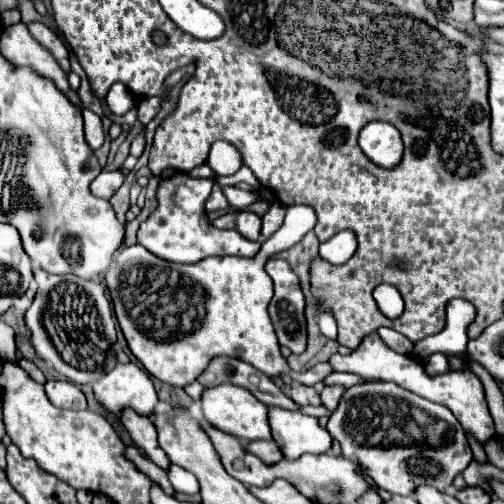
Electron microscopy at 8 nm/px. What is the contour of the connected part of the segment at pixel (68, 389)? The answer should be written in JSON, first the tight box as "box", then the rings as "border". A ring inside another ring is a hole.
{"box":[45,380,87,410],"border":[[[49,380],[49,382],[45,382],[45,394],[51,400],[51,404],[57,408],[67,408],[67,410],[85,410],[87,408],[85,394],[73,382]]]}

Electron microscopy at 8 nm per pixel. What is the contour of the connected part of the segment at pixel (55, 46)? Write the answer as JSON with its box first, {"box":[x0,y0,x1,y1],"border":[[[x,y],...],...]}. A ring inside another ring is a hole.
{"box":[29,22,69,72],"border":[[[29,22],[29,32],[47,48],[51,50],[51,54],[55,56],[55,60],[59,60],[61,68],[65,72],[69,72],[69,58],[67,58],[67,50],[63,46],[63,42],[57,38],[57,34],[43,22]]]}

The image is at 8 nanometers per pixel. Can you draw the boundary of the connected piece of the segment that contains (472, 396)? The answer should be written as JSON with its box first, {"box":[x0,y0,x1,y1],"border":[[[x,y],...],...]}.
{"box":[329,332,495,444],"border":[[[371,332],[363,338],[363,342],[347,356],[341,354],[333,354],[329,358],[331,366],[337,372],[353,372],[363,376],[365,380],[389,380],[395,382],[399,386],[403,386],[405,390],[447,406],[453,416],[461,422],[461,426],[465,428],[465,432],[471,432],[481,444],[485,444],[491,436],[495,436],[495,426],[487,408],[487,400],[485,400],[485,392],[483,392],[483,384],[479,382],[479,378],[473,372],[447,372],[447,374],[439,374],[439,376],[427,376],[423,370],[423,364],[409,356],[409,354],[397,354],[393,352],[381,338],[377,332]]]}

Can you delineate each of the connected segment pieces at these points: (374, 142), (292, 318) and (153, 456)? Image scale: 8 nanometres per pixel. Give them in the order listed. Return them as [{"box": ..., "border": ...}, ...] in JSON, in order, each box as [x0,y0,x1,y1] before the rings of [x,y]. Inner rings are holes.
[{"box":[359,122,403,168],"border":[[[371,122],[359,134],[359,146],[365,156],[383,168],[395,168],[401,162],[403,142],[399,130],[387,122]]]},{"box":[265,258,307,354],"border":[[[269,258],[265,270],[275,284],[275,298],[269,304],[269,316],[275,326],[279,344],[287,346],[291,350],[291,354],[303,354],[305,346],[307,346],[307,320],[305,320],[305,296],[301,290],[301,280],[293,272],[289,262],[283,258]]]},{"box":[121,408,171,472],"border":[[[127,408],[127,410],[123,410],[121,422],[127,428],[135,446],[139,446],[141,452],[145,454],[145,458],[151,460],[153,464],[157,464],[163,472],[169,472],[169,466],[171,466],[169,458],[157,444],[157,432],[155,432],[155,426],[151,424],[151,420],[147,416],[139,416],[137,412]]]}]

